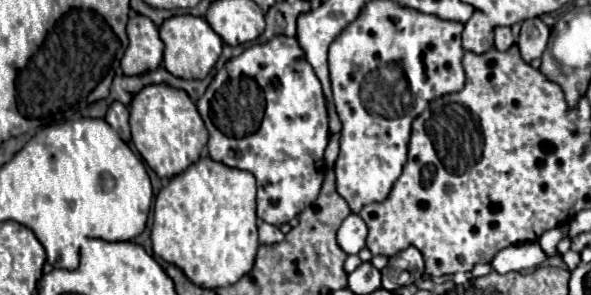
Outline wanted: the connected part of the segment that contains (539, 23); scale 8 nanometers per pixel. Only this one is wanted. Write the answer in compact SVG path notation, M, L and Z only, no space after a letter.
M538 17L526 19L522 23L522 31L520 31L520 39L518 39L522 59L532 61L536 57L542 57L548 37L550 37L550 27L542 19L538 19Z

